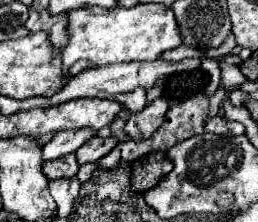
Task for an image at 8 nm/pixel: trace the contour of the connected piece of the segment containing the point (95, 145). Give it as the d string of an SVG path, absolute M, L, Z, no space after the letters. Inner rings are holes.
M95 136L95 138L87 140L75 154L77 154L79 164L97 162L97 160L101 160L105 154L109 154L117 144L119 144L119 140L113 138L113 136L111 136L111 138L99 138L99 136Z

